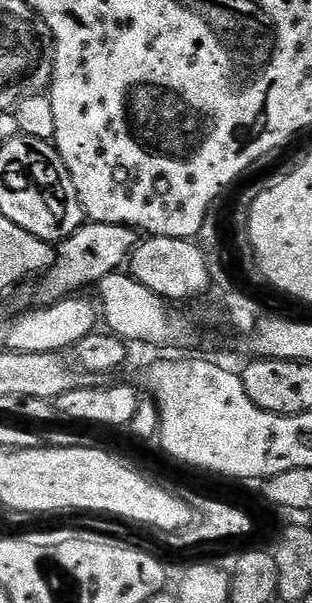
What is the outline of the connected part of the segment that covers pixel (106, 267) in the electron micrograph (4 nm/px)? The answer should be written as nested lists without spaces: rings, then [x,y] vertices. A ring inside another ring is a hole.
[[[100,221],[85,223],[66,241],[58,242],[55,261],[38,282],[40,295],[48,297],[46,300],[52,303],[76,294],[77,289],[83,289],[86,285],[98,286],[105,275],[120,272],[130,262],[140,240],[140,234],[136,230],[124,225]]]

